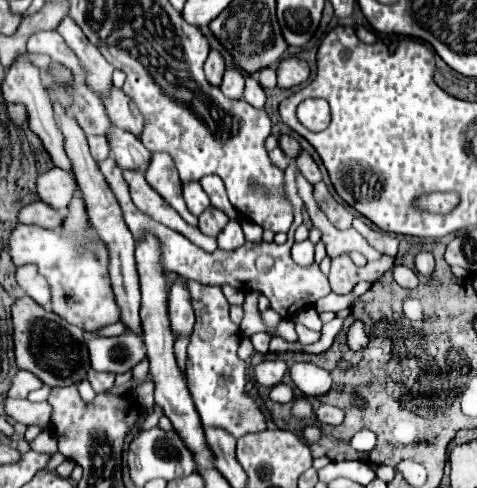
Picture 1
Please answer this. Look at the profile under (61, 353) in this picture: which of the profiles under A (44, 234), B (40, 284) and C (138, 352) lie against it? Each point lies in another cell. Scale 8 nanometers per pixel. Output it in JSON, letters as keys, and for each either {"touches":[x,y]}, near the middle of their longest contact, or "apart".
{"A":{"touches":[67,321]},"B":{"touches":[35,301]},"C":{"touches":[88,352]}}

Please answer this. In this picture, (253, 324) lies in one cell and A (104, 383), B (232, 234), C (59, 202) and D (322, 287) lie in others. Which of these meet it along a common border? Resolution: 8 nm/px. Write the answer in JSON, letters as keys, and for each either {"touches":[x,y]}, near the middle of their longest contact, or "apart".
{"A":"apart","B":"apart","C":"apart","D":{"touches":[253,290]}}

